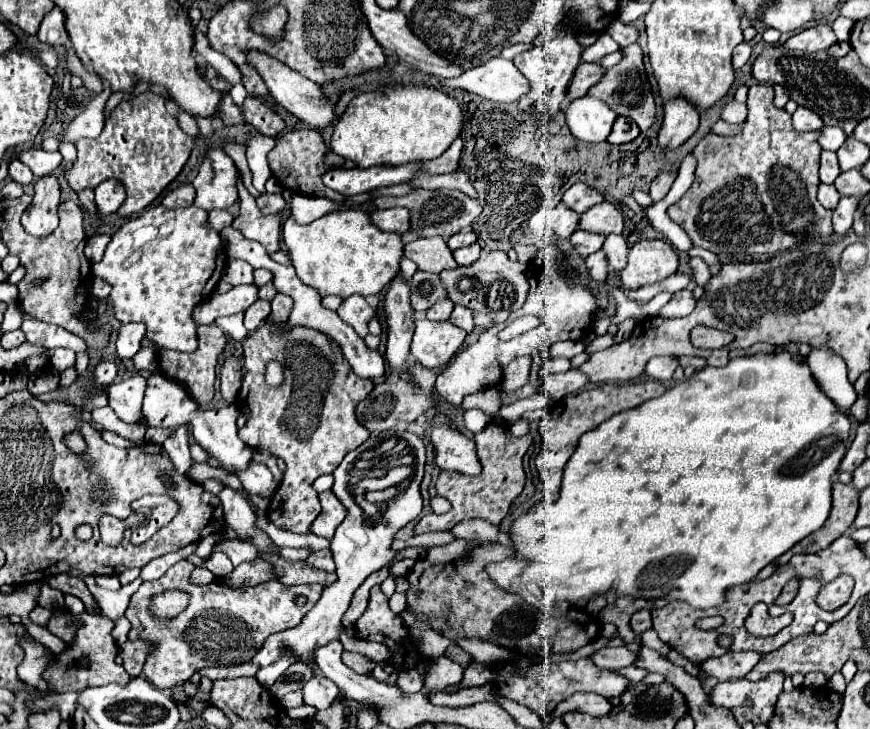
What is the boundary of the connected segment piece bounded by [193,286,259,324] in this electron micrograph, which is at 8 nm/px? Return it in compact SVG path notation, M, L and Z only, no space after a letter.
M235 286L225 294L213 294L193 312L197 324L213 324L219 316L231 316L247 310L257 300L257 286Z

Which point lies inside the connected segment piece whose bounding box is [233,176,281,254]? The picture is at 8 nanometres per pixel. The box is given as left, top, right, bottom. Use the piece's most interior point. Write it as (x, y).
(251, 223)

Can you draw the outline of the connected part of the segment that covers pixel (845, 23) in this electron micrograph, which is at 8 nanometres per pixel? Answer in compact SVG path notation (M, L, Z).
M839 16L835 22L833 22L833 30L837 34L839 40L849 40L849 32L853 28L853 20L847 20L843 16Z

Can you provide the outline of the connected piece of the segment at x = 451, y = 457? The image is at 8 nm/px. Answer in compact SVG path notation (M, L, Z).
M439 414L431 422L429 440L435 446L435 462L441 470L479 476L481 464L477 460L475 442L449 426L449 418Z

